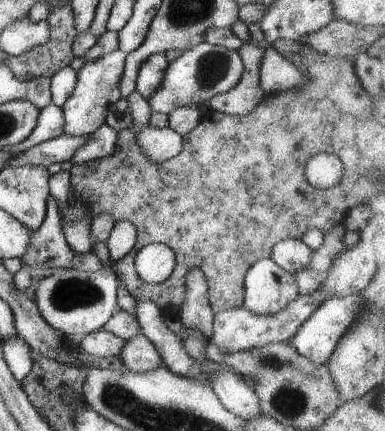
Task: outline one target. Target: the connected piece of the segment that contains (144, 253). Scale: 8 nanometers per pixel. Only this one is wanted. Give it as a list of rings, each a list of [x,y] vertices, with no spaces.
[[[159,243],[147,244],[135,254],[134,268],[143,281],[162,282],[173,271],[173,251]]]

